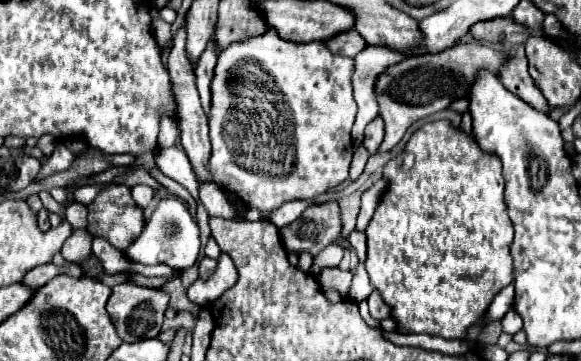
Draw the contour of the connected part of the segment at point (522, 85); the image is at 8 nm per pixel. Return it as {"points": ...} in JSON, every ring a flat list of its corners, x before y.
{"points":[[520,46,510,56,512,56,512,64,508,64,508,68,504,68,504,72,500,74,500,82,504,84,504,88,508,92,516,94,518,98,522,98,532,108,536,108,540,112,548,112,548,104,546,104,544,94,540,92,540,88,534,84,532,76,528,74,528,64,526,64,526,56,524,56,524,48]]}

